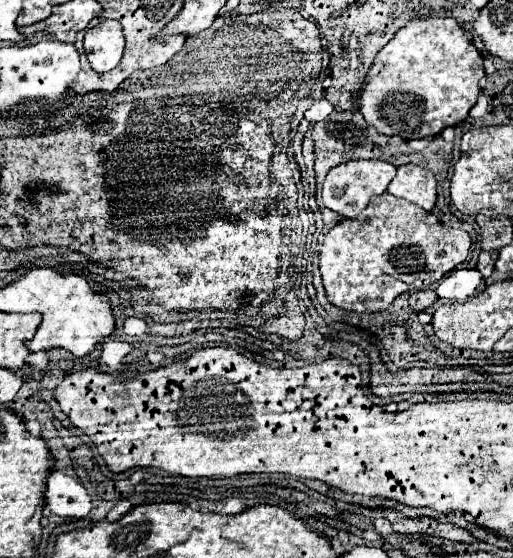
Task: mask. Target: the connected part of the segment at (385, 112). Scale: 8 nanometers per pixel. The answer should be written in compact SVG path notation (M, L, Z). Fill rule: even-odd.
M417 18L407 22L377 54L363 86L363 106L359 106L359 112L369 126L385 136L401 136L403 140L437 136L443 128L457 126L469 116L481 92L479 80L483 76L483 56L455 18Z

